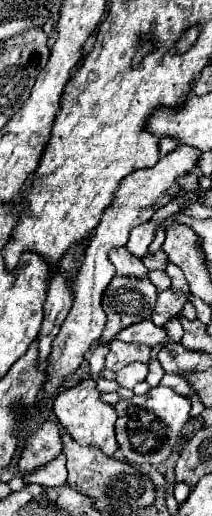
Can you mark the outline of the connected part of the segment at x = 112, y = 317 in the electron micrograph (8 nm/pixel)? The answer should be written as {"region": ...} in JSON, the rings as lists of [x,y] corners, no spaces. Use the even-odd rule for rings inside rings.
{"region":[[[114,277],[102,295],[102,307],[106,313],[106,329],[100,337],[100,345],[114,341],[120,329],[150,319],[156,303],[156,287],[150,281],[138,281],[130,277]]]}

